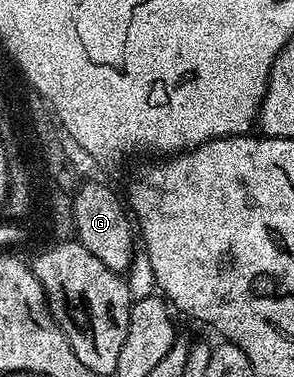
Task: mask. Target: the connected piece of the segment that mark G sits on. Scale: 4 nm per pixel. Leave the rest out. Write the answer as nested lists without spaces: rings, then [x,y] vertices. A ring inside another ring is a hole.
[[[100,181],[81,182],[71,198],[73,230],[77,242],[94,254],[102,265],[112,272],[125,274],[129,265],[136,258],[134,227],[123,203],[117,193]]]

